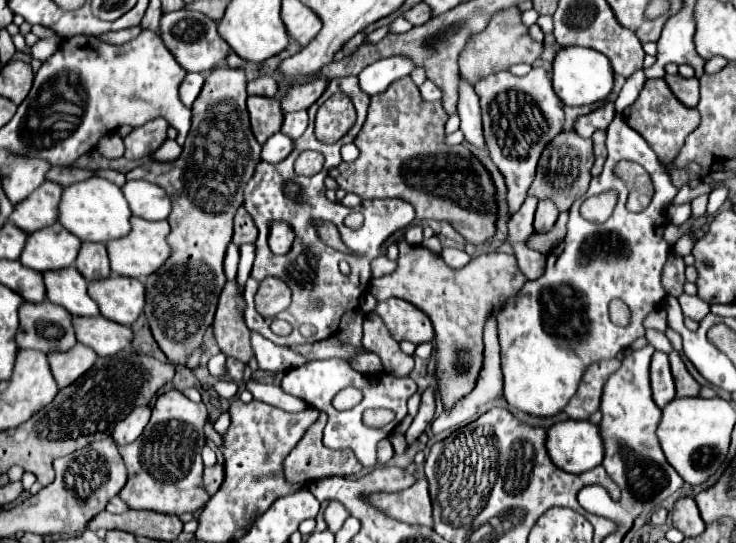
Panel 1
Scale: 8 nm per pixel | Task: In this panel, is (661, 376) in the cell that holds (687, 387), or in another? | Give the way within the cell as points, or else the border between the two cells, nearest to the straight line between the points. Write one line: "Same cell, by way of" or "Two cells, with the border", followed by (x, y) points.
Two cells, with the border (668, 356), (671, 371), (673, 374), (673, 379), (675, 380), (676, 398)

